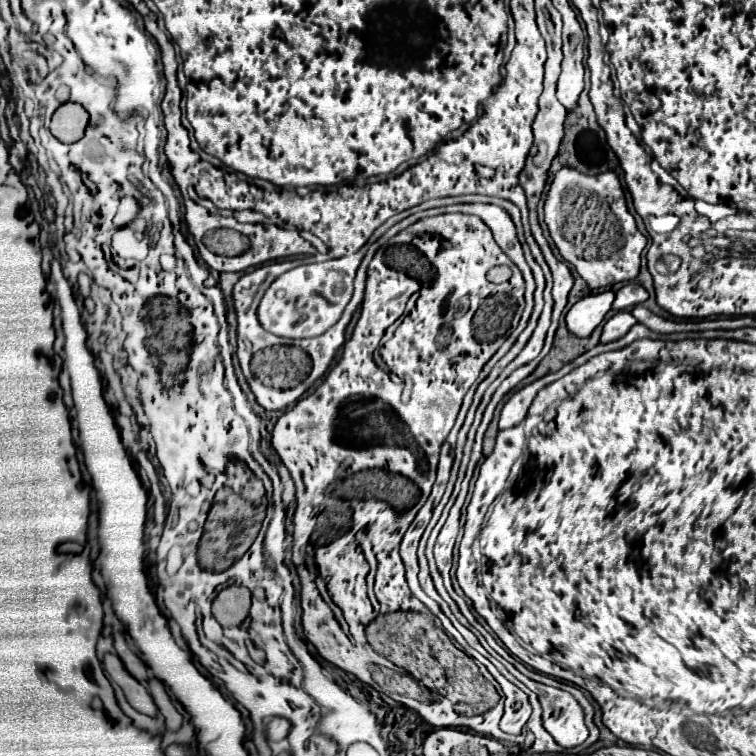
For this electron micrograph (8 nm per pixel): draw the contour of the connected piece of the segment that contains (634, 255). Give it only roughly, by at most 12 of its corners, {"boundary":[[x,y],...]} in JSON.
{"boundary":[[612,170],[554,174],[544,222],[588,288],[638,276],[646,238]]}

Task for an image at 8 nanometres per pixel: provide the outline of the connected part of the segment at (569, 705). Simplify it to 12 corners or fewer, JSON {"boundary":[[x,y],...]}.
{"boundary":[[514,676],[538,694],[546,730],[560,746],[588,738],[570,692]]}

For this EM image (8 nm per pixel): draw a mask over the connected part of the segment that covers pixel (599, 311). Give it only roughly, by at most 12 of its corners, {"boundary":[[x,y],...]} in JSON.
{"boundary":[[614,292],[584,296],[566,312],[566,328],[590,336],[610,310]]}

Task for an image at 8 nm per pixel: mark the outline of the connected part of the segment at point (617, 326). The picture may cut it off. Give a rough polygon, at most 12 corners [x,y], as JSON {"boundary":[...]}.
{"boundary":[[630,312],[614,314],[604,324],[600,342],[622,338],[634,324]]}

